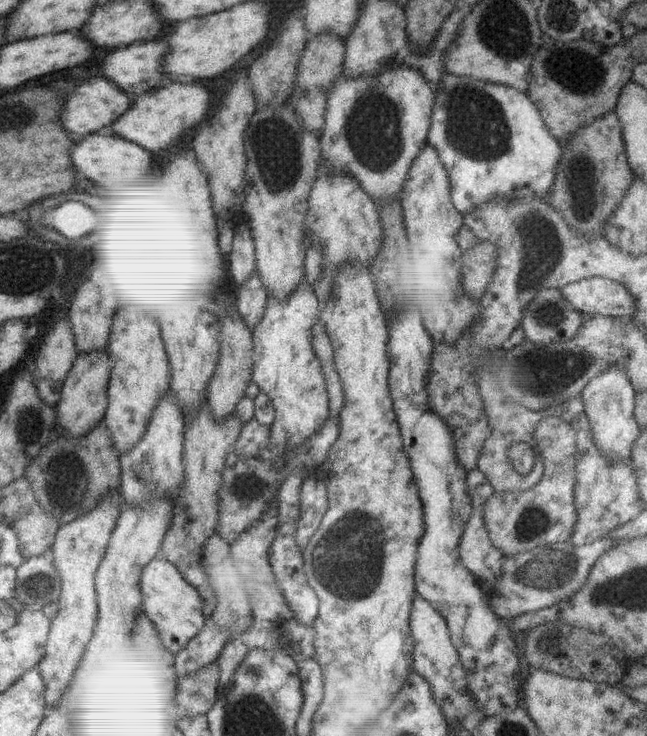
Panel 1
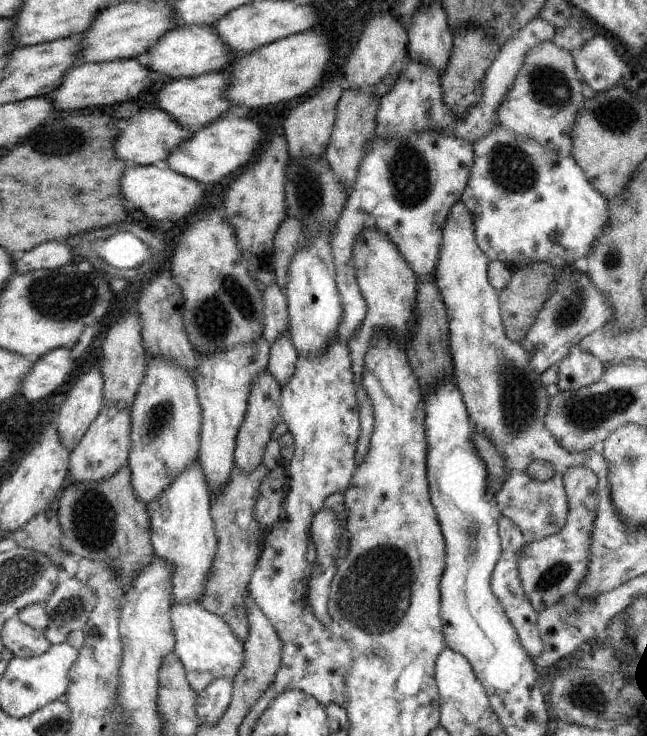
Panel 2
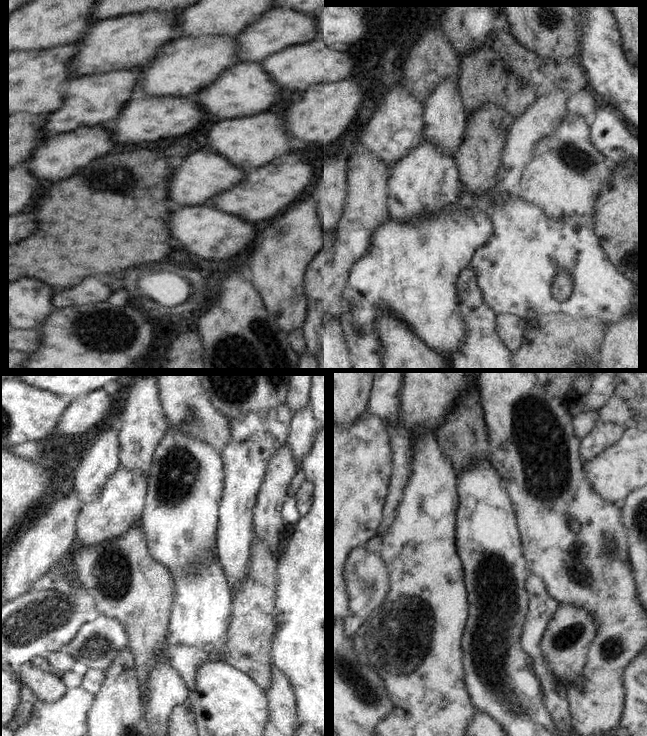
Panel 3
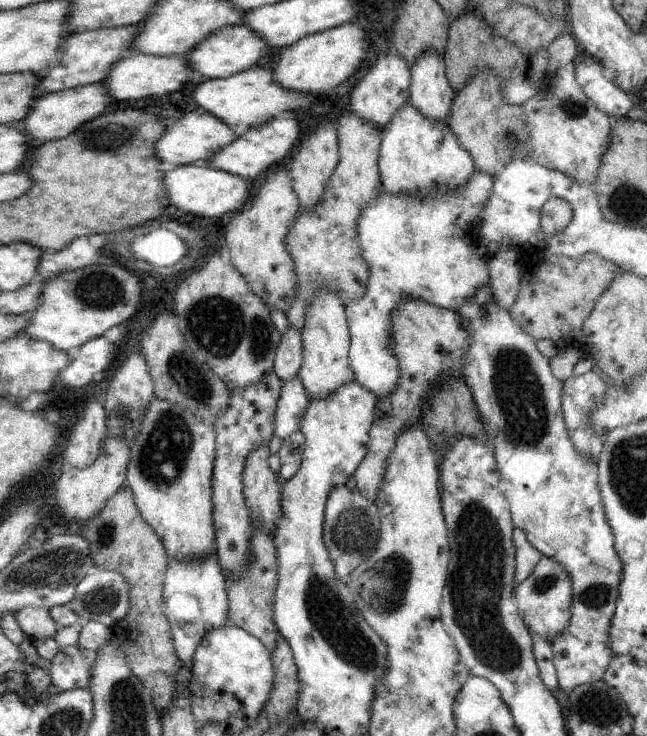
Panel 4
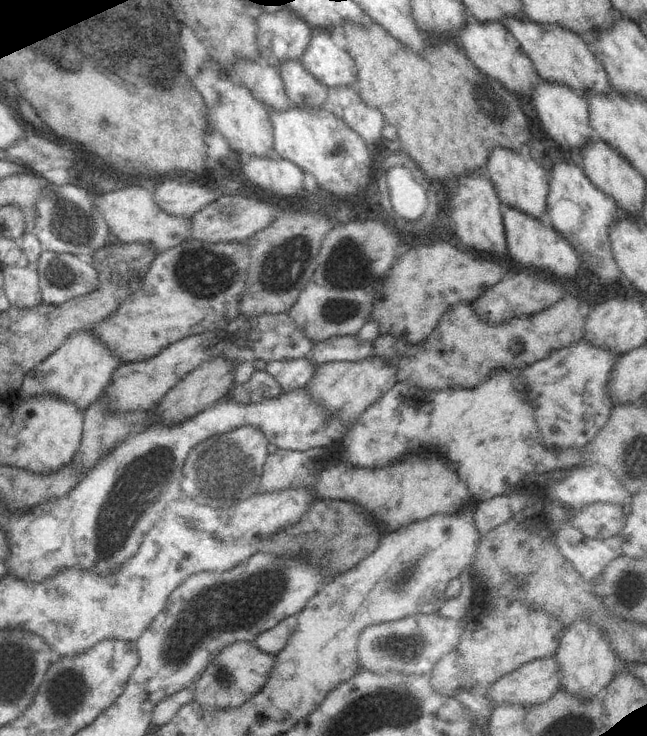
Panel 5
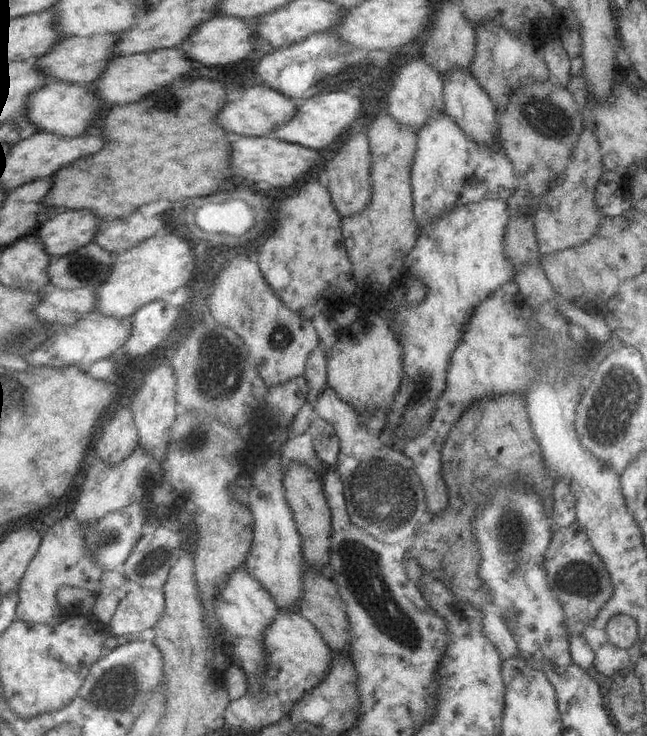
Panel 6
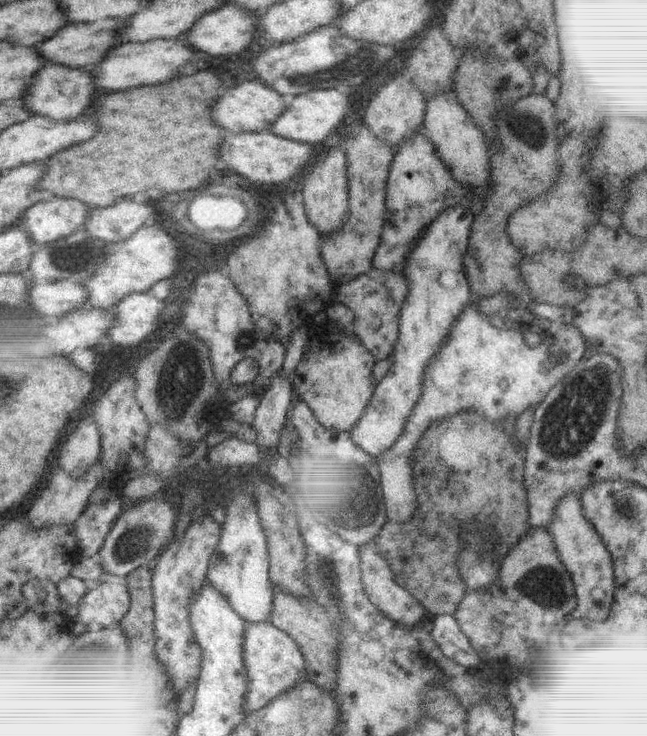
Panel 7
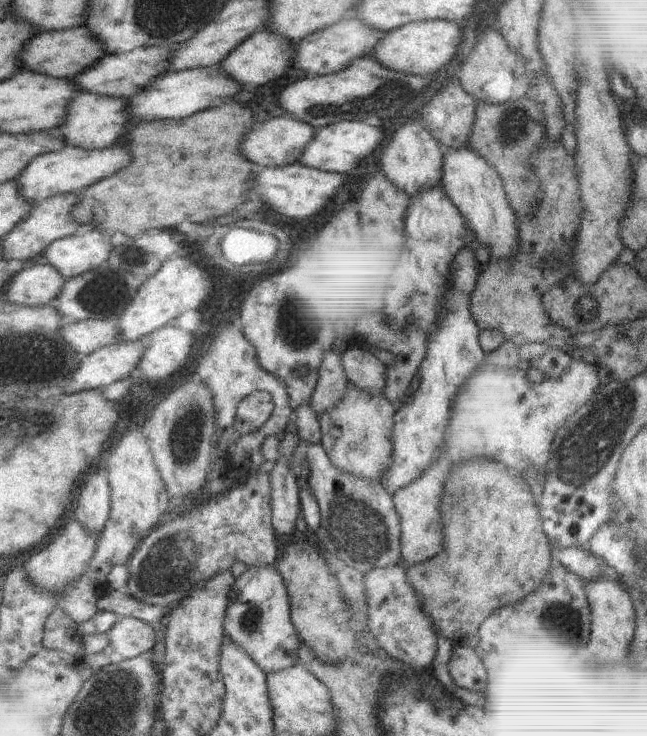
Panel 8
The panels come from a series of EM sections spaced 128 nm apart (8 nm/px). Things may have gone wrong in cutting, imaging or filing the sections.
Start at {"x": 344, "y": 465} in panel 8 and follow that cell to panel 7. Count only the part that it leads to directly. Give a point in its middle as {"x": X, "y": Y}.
{"x": 334, "y": 378}

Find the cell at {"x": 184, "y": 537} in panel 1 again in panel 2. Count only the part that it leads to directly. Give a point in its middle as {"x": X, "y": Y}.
{"x": 235, "y": 529}

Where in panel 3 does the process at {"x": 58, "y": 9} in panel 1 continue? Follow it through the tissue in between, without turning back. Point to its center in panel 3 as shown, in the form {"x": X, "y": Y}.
{"x": 180, "y": 68}

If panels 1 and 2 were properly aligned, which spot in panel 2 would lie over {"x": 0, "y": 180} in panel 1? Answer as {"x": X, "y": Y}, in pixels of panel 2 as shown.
{"x": 32, "y": 207}

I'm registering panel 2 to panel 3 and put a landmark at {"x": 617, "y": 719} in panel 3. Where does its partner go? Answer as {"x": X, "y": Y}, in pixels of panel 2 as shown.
{"x": 599, "y": 663}

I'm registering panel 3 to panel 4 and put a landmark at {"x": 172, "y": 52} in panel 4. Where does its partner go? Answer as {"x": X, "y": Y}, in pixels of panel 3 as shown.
{"x": 204, "y": 91}

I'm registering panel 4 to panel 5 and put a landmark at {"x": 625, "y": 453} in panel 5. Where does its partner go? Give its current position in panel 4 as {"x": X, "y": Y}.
{"x": 508, "y": 156}

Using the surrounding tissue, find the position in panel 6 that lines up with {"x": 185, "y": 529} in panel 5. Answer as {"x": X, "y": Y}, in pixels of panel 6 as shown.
{"x": 420, "y": 556}

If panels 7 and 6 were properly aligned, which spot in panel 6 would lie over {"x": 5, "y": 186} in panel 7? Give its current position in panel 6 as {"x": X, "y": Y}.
{"x": 35, "y": 195}

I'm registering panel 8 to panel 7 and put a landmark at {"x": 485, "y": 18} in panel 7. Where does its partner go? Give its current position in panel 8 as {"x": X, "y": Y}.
{"x": 494, "y": 49}

